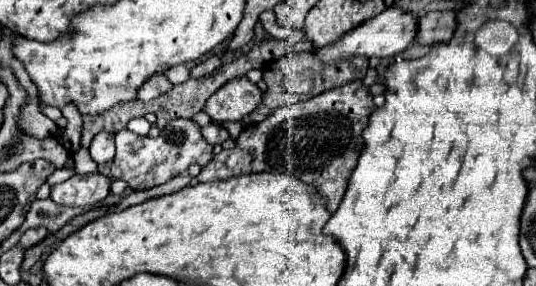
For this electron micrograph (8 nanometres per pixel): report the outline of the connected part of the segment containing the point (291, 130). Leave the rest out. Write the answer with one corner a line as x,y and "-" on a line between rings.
349,82
329,90
327,94
319,94
317,98
299,102
295,106
283,106
267,120
245,128
237,138
237,146
217,154
203,168
197,182
227,180
231,176
253,172
291,174
297,166
297,178
315,186
323,196
327,210
333,214
341,204
349,176
355,170
357,158
365,146
361,134
373,110
373,96
363,82

